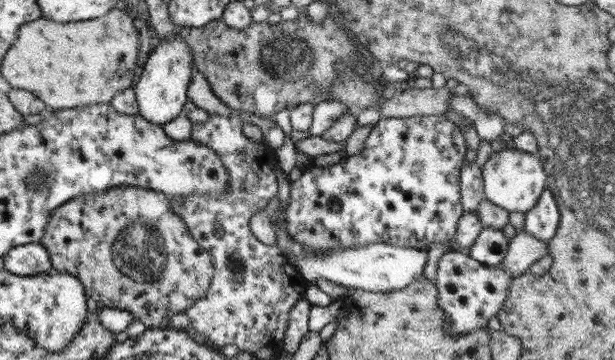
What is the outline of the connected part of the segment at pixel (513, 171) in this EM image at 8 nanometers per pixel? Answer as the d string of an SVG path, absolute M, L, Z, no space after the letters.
M504 147L500 151L494 151L479 171L482 177L483 198L508 214L513 212L526 214L526 211L534 207L546 188L545 174L536 154Z

